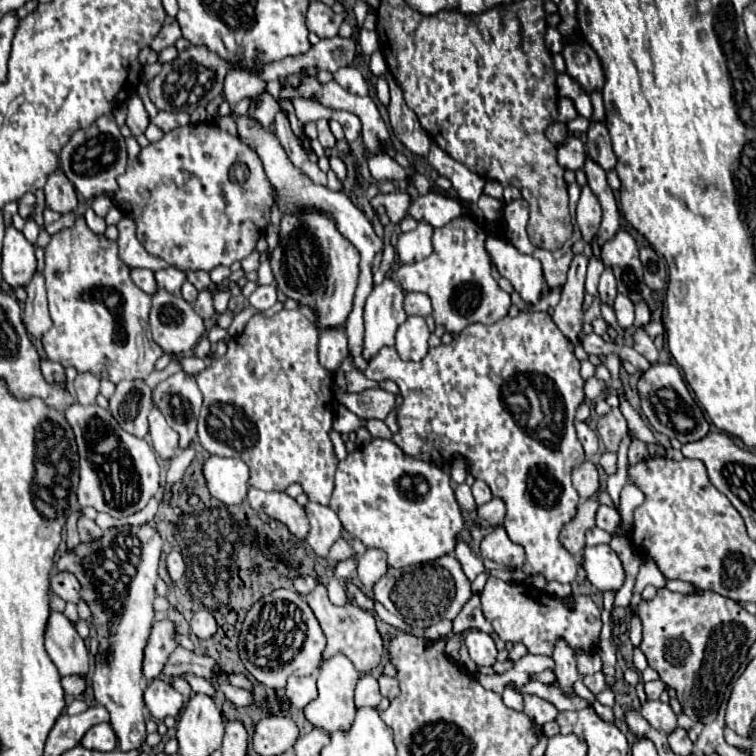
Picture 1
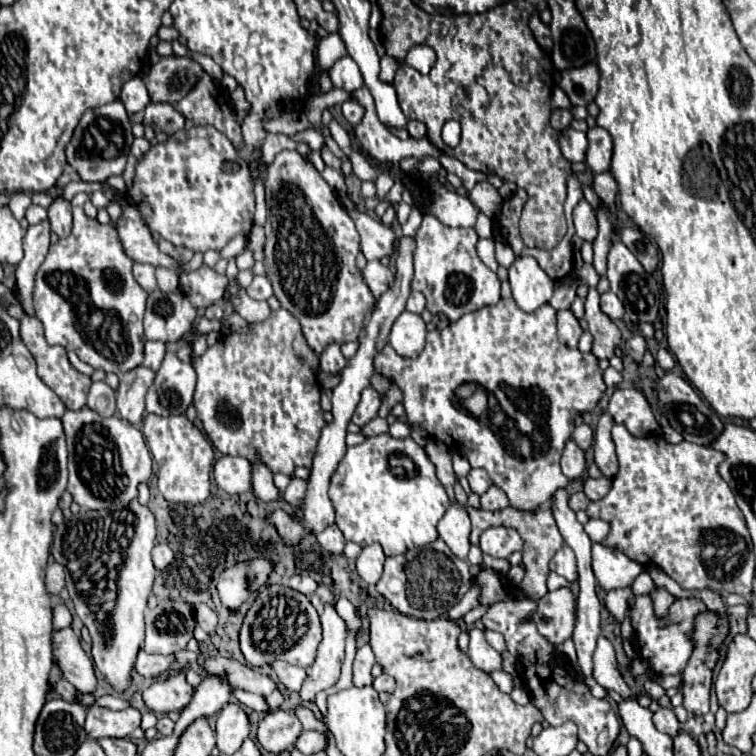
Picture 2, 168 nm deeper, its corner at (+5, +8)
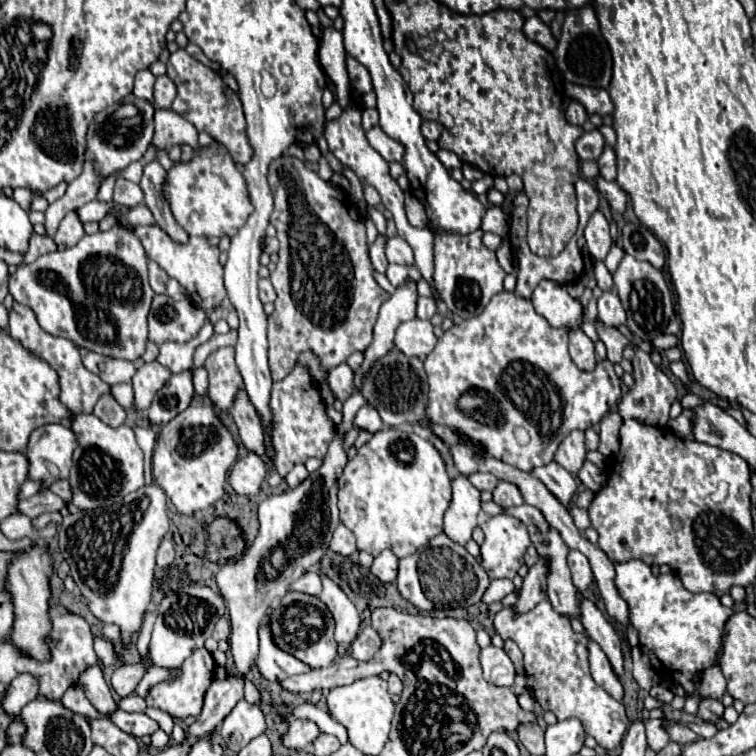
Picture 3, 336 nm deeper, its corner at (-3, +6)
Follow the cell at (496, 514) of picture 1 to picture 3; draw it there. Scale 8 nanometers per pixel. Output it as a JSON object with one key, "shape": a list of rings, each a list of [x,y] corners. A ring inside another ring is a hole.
{"shape":[[[499,482],[497,488],[493,490],[493,502],[499,504],[501,508],[509,510],[513,506],[521,506],[523,498],[521,498],[521,492],[517,486],[513,486],[509,482]]]}

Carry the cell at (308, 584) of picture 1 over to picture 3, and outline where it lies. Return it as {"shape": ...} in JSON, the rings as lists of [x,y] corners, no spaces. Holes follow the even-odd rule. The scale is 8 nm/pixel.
{"shape":[[[307,572],[291,584],[291,590],[311,594],[311,596],[319,596],[321,594],[321,578],[315,572]]]}

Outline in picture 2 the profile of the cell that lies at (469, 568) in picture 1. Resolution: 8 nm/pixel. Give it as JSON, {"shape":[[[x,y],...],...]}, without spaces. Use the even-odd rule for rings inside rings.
{"shape":[[[459,484],[455,486],[455,500],[451,502],[449,510],[437,524],[437,532],[439,538],[451,548],[455,556],[467,560],[471,520],[467,514],[467,494]]]}

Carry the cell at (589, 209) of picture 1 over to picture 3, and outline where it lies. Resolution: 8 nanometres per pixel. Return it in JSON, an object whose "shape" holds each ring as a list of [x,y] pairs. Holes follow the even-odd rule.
{"shape":[[[599,210],[589,218],[585,226],[585,240],[591,256],[603,262],[611,246],[611,234],[609,234],[609,222]]]}

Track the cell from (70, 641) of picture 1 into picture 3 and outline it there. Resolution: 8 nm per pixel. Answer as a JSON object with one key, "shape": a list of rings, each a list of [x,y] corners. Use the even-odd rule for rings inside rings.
{"shape":[[[89,666],[81,678],[79,678],[79,686],[83,688],[85,696],[89,698],[89,702],[99,710],[99,712],[113,712],[117,710],[115,700],[111,696],[111,688],[107,686],[103,672],[99,666]]]}

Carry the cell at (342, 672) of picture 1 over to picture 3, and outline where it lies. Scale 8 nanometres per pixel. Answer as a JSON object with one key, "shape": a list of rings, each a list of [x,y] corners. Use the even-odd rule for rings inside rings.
{"shape":[[[321,576],[321,580],[323,580],[323,592],[319,598],[329,608],[335,620],[335,640],[339,646],[339,656],[345,656],[345,652],[351,650],[351,644],[357,638],[361,620],[357,608],[351,604],[345,592],[331,578]]]}

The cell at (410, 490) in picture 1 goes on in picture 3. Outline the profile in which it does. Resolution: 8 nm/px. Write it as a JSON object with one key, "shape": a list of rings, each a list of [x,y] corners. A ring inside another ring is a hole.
{"shape":[[[383,428],[375,432],[373,438],[367,444],[363,444],[357,450],[355,458],[351,458],[343,468],[343,474],[339,476],[337,498],[341,522],[355,534],[359,550],[377,556],[381,550],[389,548],[397,558],[403,558],[429,544],[433,536],[443,532],[443,514],[445,508],[449,508],[451,484],[441,454],[431,442],[419,438],[413,432]]]}

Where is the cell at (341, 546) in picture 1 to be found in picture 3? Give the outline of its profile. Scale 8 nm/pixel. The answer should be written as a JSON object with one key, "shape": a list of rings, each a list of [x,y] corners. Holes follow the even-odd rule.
{"shape":[[[339,524],[339,526],[337,526],[337,530],[333,532],[333,540],[331,540],[329,548],[331,548],[333,552],[341,554],[341,556],[349,556],[349,554],[357,552],[357,546],[355,546],[355,536],[353,536],[353,532],[351,532],[347,526]]]}

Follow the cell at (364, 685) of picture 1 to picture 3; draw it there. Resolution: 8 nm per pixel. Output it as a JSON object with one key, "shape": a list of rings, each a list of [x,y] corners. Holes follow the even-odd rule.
{"shape":[[[367,626],[367,628],[363,628],[363,630],[359,632],[359,636],[355,638],[353,648],[351,648],[351,656],[353,656],[355,660],[367,662],[367,660],[373,658],[373,654],[379,650],[379,646],[381,646],[381,638],[377,636],[377,632],[375,632],[371,626]]]}

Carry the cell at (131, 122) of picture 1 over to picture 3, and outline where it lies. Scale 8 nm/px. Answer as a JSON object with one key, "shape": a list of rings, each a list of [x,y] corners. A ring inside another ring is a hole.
{"shape":[[[141,70],[135,76],[135,88],[133,94],[141,100],[153,102],[153,84],[155,84],[155,76],[149,70]]]}

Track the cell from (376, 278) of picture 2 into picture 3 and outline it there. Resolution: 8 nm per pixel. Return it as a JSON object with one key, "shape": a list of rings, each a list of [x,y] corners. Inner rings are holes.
{"shape":[[[379,236],[377,238],[377,242],[369,248],[369,256],[371,256],[371,262],[373,262],[373,268],[377,270],[377,272],[381,272],[381,274],[385,274],[385,270],[387,270],[387,258],[385,258],[385,252],[383,252],[383,242],[385,242],[385,238],[383,236]]]}

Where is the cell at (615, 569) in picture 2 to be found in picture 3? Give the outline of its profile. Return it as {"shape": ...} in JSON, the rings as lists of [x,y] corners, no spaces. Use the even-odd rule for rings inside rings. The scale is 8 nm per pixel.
{"shape":[[[641,560],[615,562],[615,572],[617,572],[617,576],[615,576],[617,592],[619,592],[619,596],[621,596],[623,600],[627,600],[627,604],[629,604],[629,610],[631,610],[631,622],[633,622],[633,626],[635,626],[635,628],[637,628],[637,632],[639,632],[639,646],[641,646],[643,654],[651,660],[653,670],[655,670],[663,680],[667,678],[667,680],[669,680],[669,682],[673,682],[673,684],[681,684],[687,692],[693,692],[693,690],[695,690],[695,686],[697,686],[697,674],[715,662],[717,650],[719,650],[719,646],[721,646],[721,628],[725,626],[725,620],[733,614],[733,610],[731,610],[731,608],[725,608],[725,606],[719,602],[719,598],[717,598],[715,594],[693,594],[693,592],[685,590],[685,586],[681,584],[681,580],[679,580],[675,574],[659,574],[659,576],[655,576],[655,574],[651,572],[651,566],[649,566],[649,564],[645,564],[645,562],[641,562]]]}

